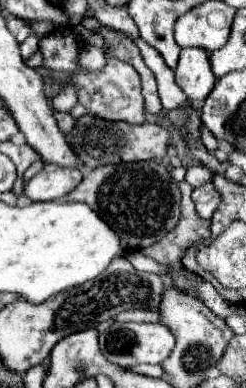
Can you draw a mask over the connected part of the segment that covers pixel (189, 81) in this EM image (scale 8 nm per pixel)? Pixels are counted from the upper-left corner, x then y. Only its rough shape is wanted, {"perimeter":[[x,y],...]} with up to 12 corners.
{"perimeter":[[181,49],[175,83],[203,101],[215,85],[207,51]]}

